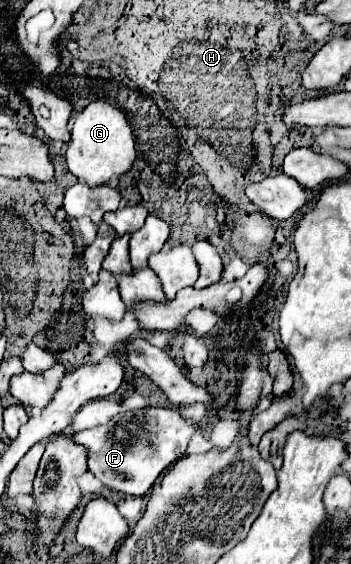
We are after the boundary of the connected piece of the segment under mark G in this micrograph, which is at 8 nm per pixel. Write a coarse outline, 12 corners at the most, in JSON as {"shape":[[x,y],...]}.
{"shape":[[93,100],[73,120],[65,162],[89,186],[135,162],[123,112]]}

